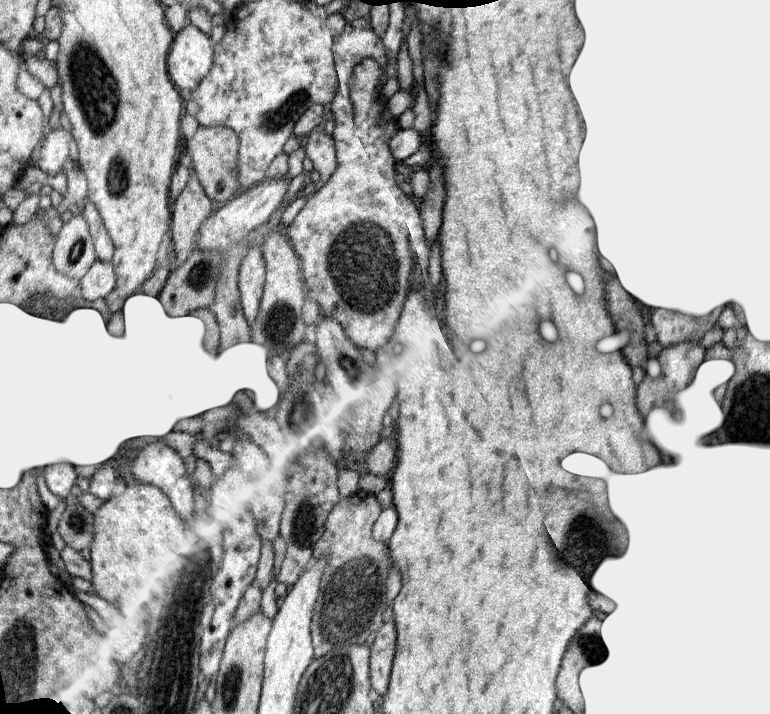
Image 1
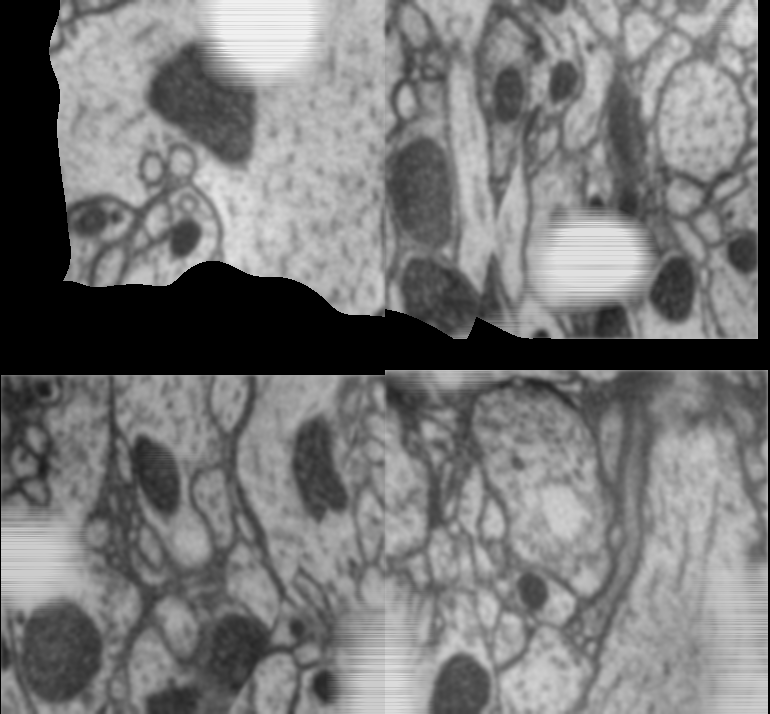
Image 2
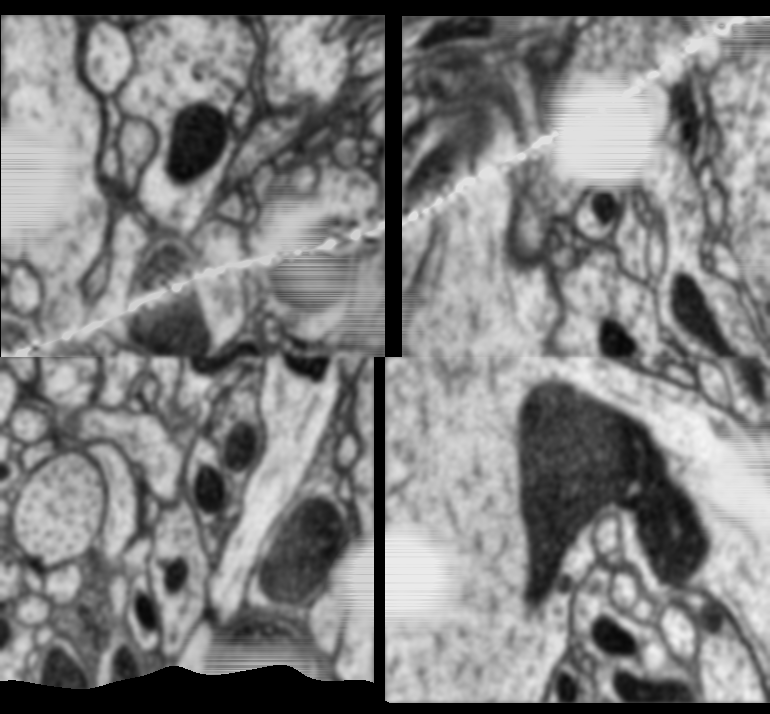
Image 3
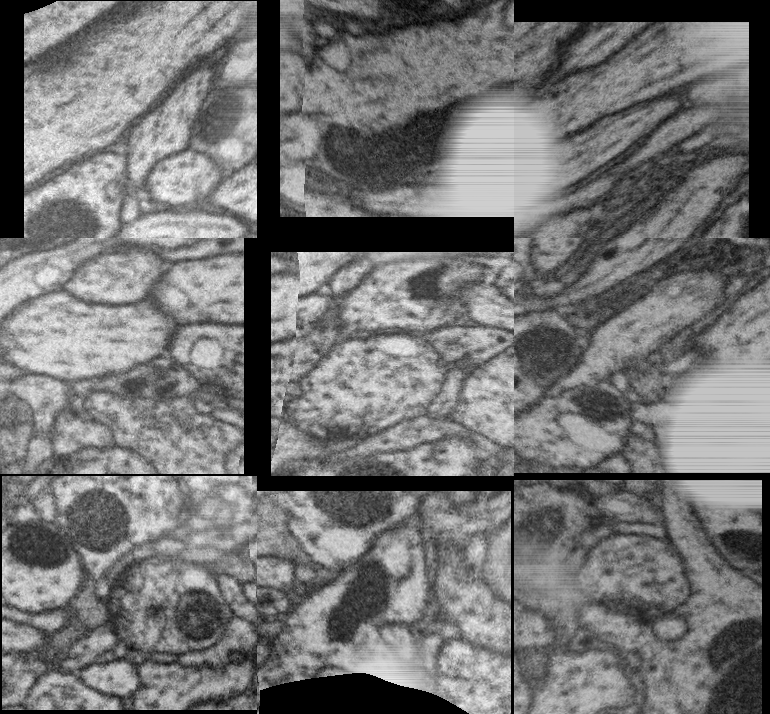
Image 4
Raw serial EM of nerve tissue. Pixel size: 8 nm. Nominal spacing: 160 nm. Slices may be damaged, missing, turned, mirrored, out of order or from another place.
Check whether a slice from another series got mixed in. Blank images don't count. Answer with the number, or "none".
4

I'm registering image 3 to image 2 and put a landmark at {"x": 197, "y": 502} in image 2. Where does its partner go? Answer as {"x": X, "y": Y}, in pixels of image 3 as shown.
{"x": 156, "y": 158}

